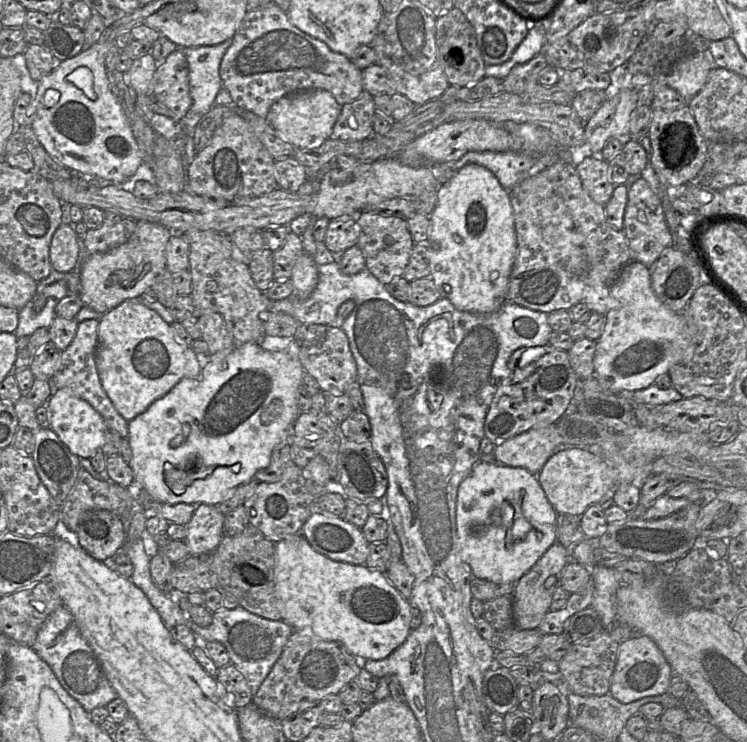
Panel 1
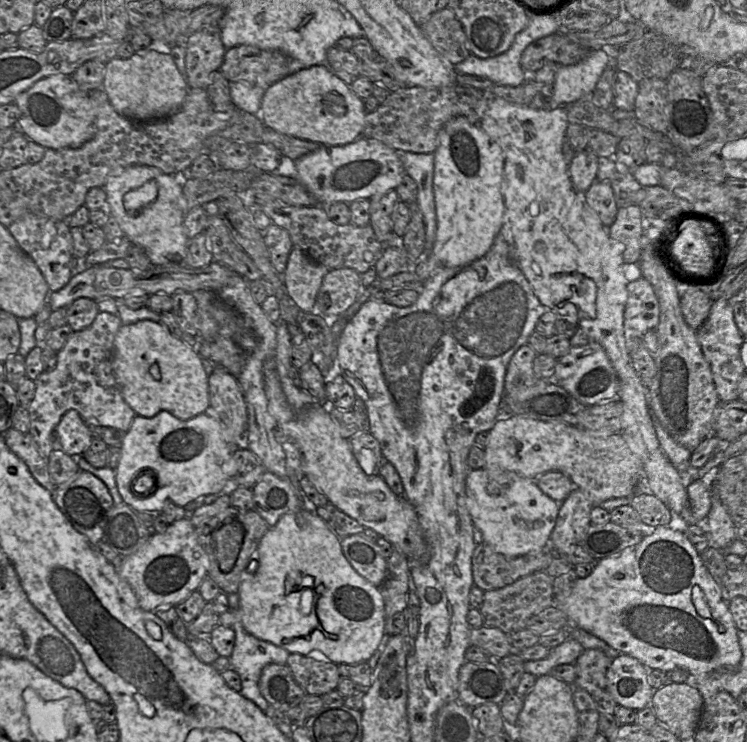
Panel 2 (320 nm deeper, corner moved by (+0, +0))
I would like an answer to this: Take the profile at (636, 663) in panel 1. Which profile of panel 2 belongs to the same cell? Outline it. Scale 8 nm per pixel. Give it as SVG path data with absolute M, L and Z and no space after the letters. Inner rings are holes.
M620 653L617 657L615 657L614 659L612 659L610 665L609 665L609 668L607 670L607 674L606 674L606 678L607 678L607 687L606 689L611 693L611 695L613 696L614 700L616 701L616 703L620 706L624 706L624 707L627 707L627 708L631 708L631 709L634 709L636 711L640 710L640 709L643 709L647 706L650 706L651 705L651 698L652 698L652 694L653 694L653 691L654 689L652 688L652 686L649 684L649 670L654 670L654 669L648 669L646 666L644 666L639 660L637 660L636 658L630 656L630 655L627 655L627 654L624 654L624 653Z

